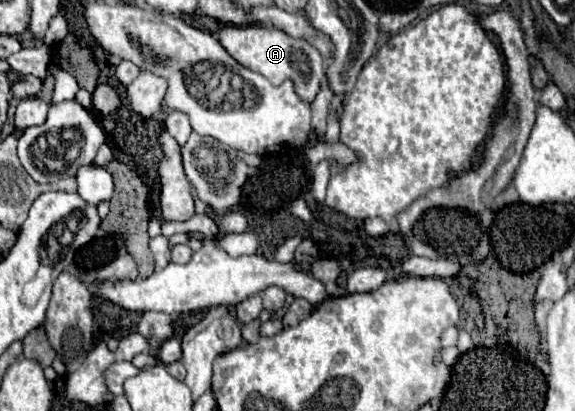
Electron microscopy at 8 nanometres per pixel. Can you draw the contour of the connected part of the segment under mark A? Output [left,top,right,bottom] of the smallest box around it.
[218,24,324,102]

